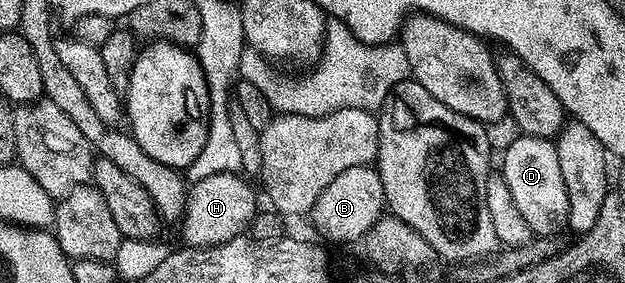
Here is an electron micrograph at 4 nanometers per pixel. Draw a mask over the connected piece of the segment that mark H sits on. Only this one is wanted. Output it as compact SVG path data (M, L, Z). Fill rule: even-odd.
M230 172L213 174L193 184L187 192L185 213L180 223L184 243L189 247L215 247L241 238L258 211L256 197L243 176Z

